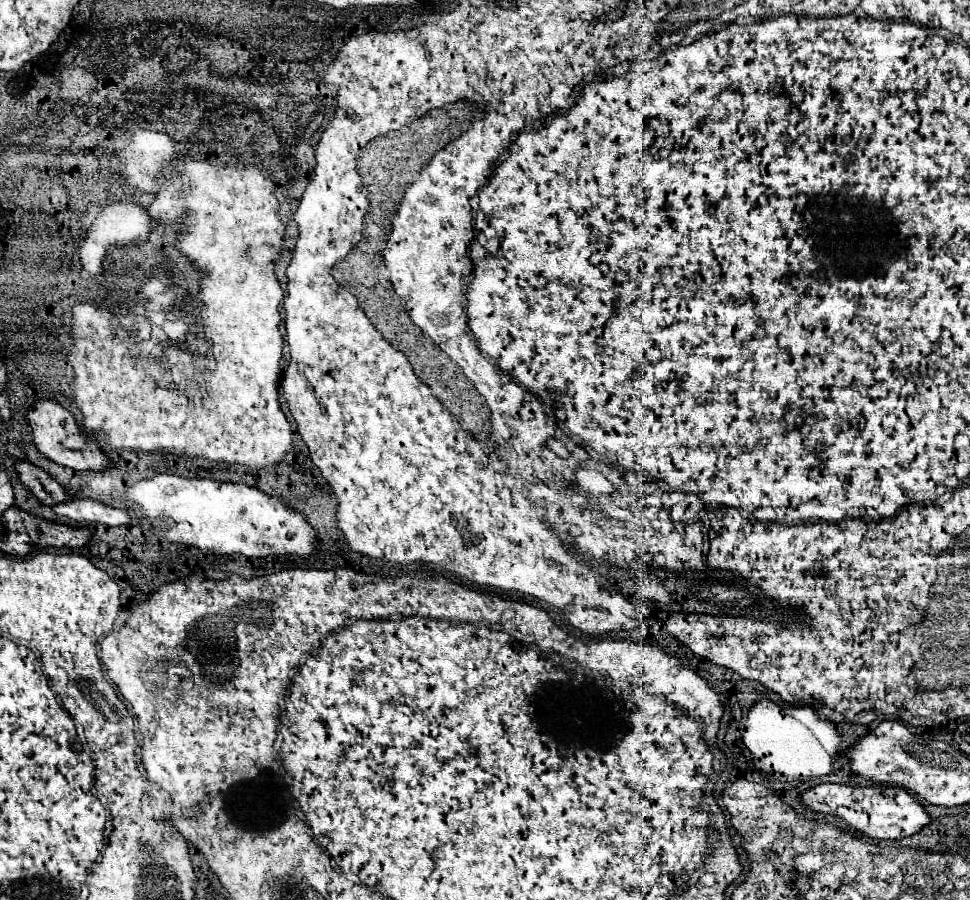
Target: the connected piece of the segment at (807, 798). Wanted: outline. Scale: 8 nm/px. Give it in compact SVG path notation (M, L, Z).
M815 785L799 793L799 801L815 813L831 813L845 821L851 829L883 841L883 839L903 839L921 831L923 825L931 821L923 805L911 799L909 793L899 791L899 787L863 787L863 785Z

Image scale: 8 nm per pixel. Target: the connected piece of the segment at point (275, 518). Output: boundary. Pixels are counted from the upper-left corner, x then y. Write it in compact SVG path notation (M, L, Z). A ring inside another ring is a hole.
M155 475L127 485L127 499L141 507L157 539L197 547L203 553L239 553L249 559L285 553L305 557L315 553L315 529L311 529L299 513L255 487L211 479Z

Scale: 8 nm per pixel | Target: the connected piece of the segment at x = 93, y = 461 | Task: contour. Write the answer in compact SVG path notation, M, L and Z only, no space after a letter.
M39 399L39 401L35 401L35 407L25 413L25 419L27 419L27 423L31 427L31 433L33 433L33 445L49 461L53 461L57 465L63 465L63 467L79 469L79 471L83 471L83 469L101 471L101 469L111 465L111 461L99 449L99 445L95 441L91 441L89 437L85 437L77 429L77 423L75 423L73 415L65 407L61 407L55 399Z

